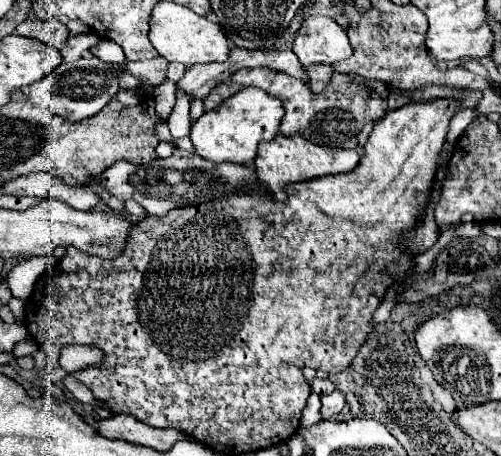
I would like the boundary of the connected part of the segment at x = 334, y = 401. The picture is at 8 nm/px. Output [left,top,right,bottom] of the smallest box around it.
[321,391,345,419]

